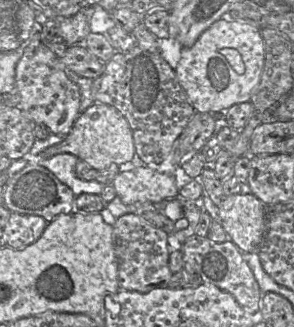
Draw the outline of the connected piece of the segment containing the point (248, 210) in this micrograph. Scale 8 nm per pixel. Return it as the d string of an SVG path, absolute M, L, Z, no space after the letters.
M239 193L225 196L218 209L229 239L243 253L259 253L267 230L266 206L252 193Z

